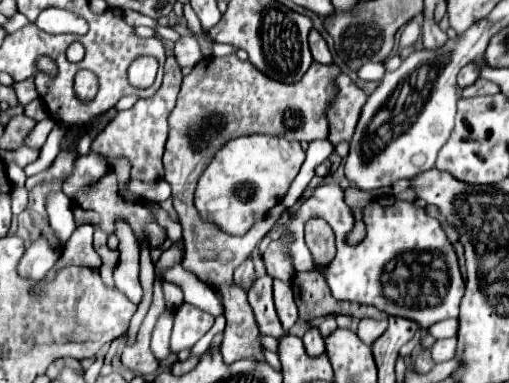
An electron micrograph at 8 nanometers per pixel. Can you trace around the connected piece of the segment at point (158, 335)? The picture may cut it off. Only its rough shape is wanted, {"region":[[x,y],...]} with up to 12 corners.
{"region":[[165,311],[151,337],[157,359],[171,355],[173,313]]}

